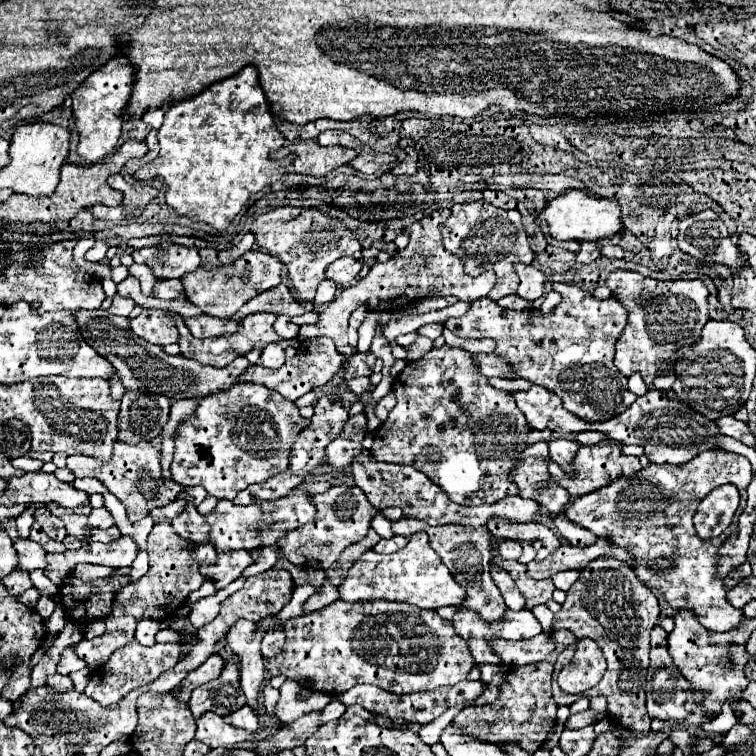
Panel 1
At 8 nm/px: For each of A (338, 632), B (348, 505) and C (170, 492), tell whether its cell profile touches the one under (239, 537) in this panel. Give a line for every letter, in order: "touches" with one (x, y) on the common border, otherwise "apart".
A: apart
B: touches (305, 523)
C: apart

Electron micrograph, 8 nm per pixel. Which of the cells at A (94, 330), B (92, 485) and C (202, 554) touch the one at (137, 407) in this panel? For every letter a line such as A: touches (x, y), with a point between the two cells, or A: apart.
A: touches (152, 393)
B: apart
C: apart

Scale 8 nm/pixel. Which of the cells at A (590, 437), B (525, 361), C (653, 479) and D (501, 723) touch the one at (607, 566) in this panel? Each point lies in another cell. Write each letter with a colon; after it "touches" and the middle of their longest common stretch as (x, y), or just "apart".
A: apart
B: apart
C: touches (640, 580)
D: touches (575, 635)

